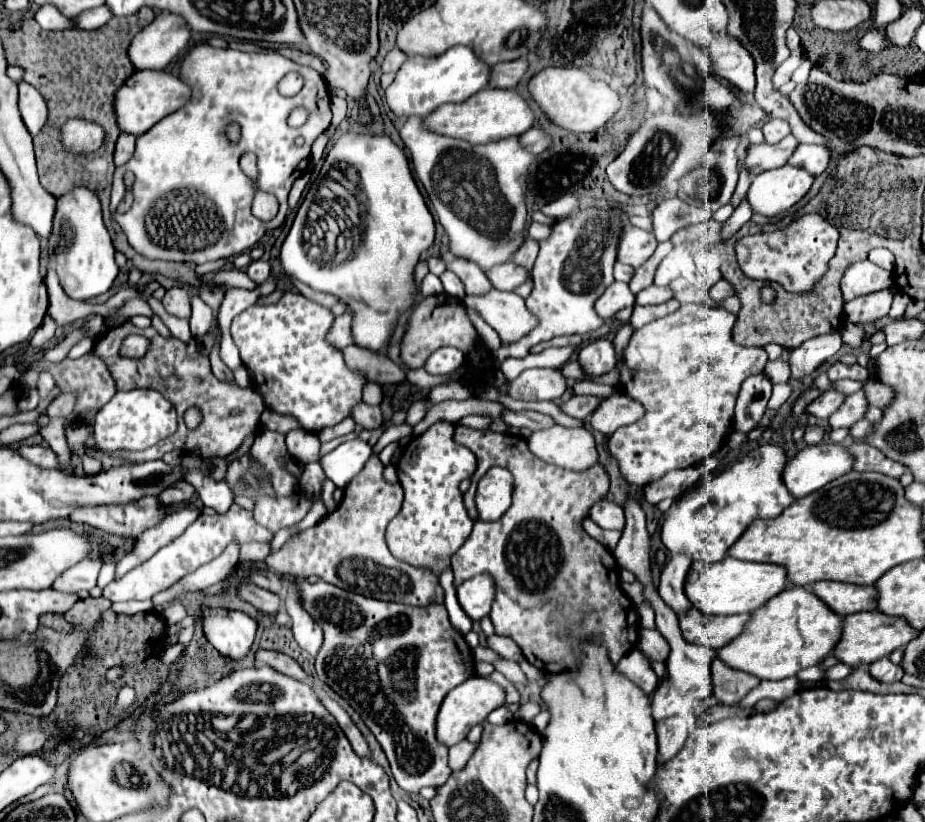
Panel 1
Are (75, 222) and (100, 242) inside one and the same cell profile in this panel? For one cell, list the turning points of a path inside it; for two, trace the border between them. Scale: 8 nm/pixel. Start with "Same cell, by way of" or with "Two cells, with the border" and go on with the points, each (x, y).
Same cell, by way of (87, 232)

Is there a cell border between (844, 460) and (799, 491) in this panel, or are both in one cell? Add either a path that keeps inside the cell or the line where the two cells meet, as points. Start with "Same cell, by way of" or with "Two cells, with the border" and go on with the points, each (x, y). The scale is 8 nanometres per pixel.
Same cell, by way of (808, 477)

